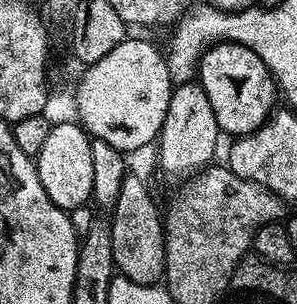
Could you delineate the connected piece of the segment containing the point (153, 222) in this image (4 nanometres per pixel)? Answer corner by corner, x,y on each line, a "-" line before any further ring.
127,174
119,186
119,198
111,205
111,254
113,255
114,269
131,282
156,285
165,275
165,225
163,212
157,209
153,201
153,192
149,184
141,176

